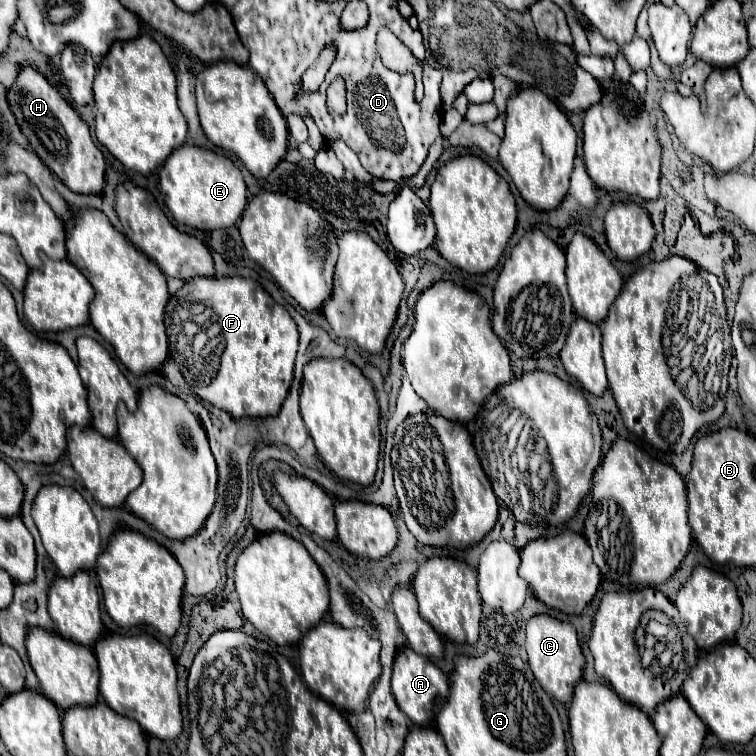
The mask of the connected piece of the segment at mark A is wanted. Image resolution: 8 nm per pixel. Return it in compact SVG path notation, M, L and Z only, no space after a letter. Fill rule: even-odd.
M402 648L392 668L392 694L400 710L418 726L432 724L436 716L436 700L448 696L448 676L434 666L428 658L416 654L410 648Z

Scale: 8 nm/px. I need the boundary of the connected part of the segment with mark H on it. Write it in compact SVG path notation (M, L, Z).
M24 66L16 84L8 92L8 102L14 116L40 160L72 190L80 194L100 194L104 188L106 162L100 148L90 136L88 124L76 114L76 110L58 94L56 88L32 66Z

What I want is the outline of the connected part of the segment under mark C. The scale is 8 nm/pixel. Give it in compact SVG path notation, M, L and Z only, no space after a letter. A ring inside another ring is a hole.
M538 614L526 624L526 652L528 664L540 686L558 702L568 704L576 682L582 680L586 658L582 654L576 628L570 622L560 622L548 614Z

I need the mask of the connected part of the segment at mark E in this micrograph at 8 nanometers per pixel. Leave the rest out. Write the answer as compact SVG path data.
M180 146L166 158L160 168L160 192L176 222L200 230L234 226L248 202L244 178L232 160L200 146Z

